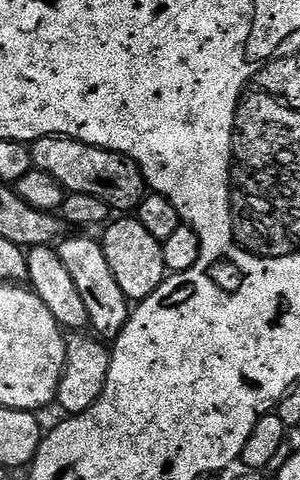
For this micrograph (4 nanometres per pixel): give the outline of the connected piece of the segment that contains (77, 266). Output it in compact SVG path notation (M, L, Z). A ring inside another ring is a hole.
M77 234L74 240L65 238L60 241L59 251L61 260L71 273L71 279L75 281L75 287L79 289L79 295L87 306L89 315L89 328L98 337L116 338L127 326L131 311L131 301L119 290L119 282L115 282L115 274L111 274L111 266L107 266L107 258L103 254L100 243L96 239L88 240L88 235Z

